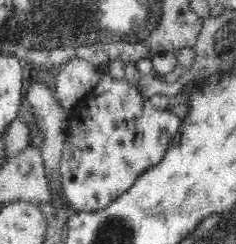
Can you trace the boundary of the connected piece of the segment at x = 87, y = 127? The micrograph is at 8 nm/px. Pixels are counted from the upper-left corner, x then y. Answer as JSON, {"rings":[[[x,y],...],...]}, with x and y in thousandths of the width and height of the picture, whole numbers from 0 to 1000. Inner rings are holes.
{"rings":[[[449,311],[322,430],[297,467],[297,529],[275,570],[258,660],[267,807],[314,873],[407,869],[492,820],[576,746],[593,709],[678,668],[725,570],[763,537],[775,496],[720,459],[669,455],[636,410],[610,410],[568,348],[530,320]]]}

